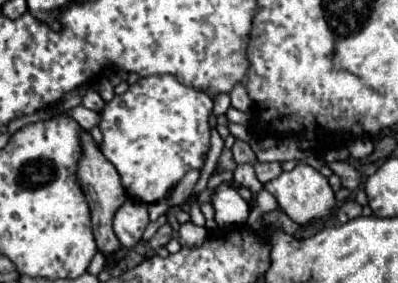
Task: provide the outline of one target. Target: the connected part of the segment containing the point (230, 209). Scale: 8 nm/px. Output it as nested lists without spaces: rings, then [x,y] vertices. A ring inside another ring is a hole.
[[[221,183],[217,187],[213,197],[213,207],[215,207],[215,221],[219,227],[243,225],[249,217],[247,201],[241,195],[237,195],[237,191],[227,183]]]

